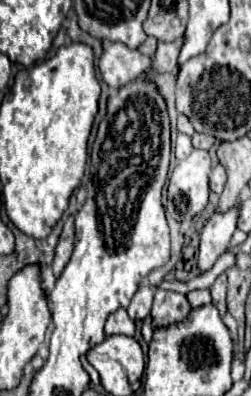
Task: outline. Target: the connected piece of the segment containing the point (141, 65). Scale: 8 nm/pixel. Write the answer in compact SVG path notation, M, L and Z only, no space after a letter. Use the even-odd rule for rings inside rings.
M110 43L104 47L98 67L106 85L116 89L144 75L150 67L150 57L142 55L138 49L128 49L122 43Z

